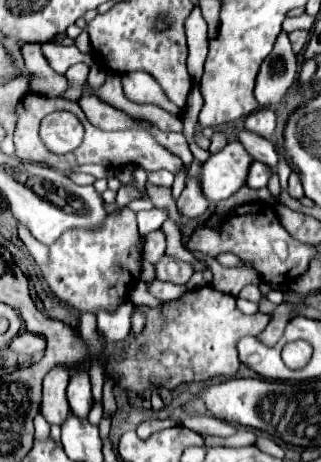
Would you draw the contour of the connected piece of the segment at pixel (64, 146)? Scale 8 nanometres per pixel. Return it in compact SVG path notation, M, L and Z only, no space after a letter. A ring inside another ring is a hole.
M53 112L41 122L41 138L55 154L65 154L75 148L77 140L77 118L71 112Z

